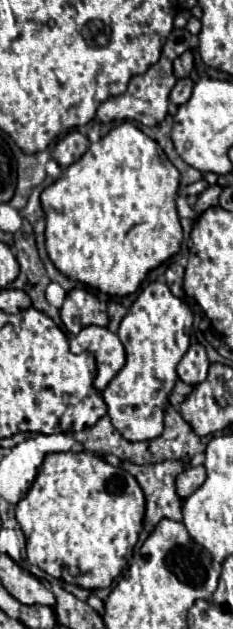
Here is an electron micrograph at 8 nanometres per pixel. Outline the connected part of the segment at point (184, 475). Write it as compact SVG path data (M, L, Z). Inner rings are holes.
M189 465L177 475L177 493L181 495L181 499L185 499L193 491L197 491L203 483L205 483L205 465L197 465L197 467Z

